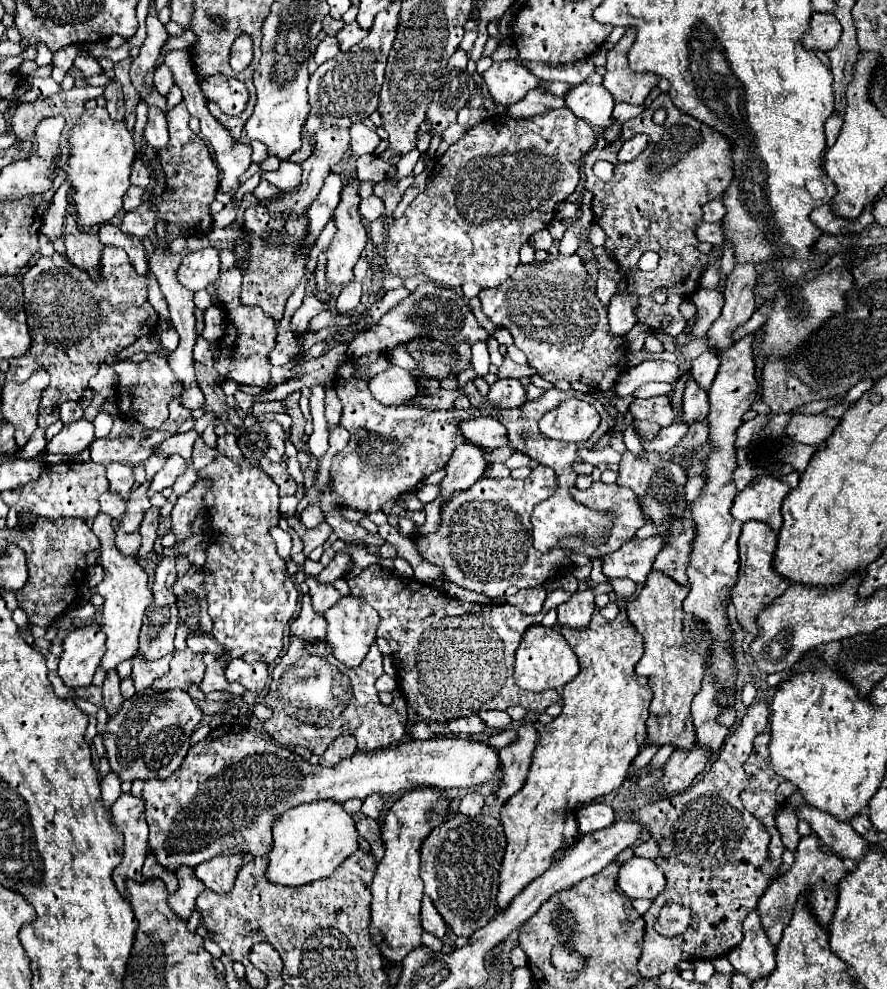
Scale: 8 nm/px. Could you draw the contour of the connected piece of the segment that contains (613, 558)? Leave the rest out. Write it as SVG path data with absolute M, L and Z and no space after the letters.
M654 535L648 539L626 541L618 551L608 553L602 559L602 573L610 579L628 577L634 583L644 583L646 575L652 569L652 563L658 551L664 547L664 537Z

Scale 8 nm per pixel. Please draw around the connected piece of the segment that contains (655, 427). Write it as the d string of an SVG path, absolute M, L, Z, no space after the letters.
M634 420L633 424L636 427L638 435L649 441L651 441L660 430L660 426L658 424L647 420Z

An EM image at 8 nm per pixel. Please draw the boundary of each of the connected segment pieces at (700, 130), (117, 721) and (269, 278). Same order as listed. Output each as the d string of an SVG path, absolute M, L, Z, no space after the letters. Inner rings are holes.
M662 93L638 117L622 125L622 135L618 141L608 143L604 149L592 149L586 155L584 173L584 189L592 193L594 223L606 233L604 249L608 257L620 263L626 271L634 271L634 277L626 285L626 293L640 295L638 305L634 307L638 323L650 327L652 331L666 331L674 337L680 335L688 321L680 317L678 305L692 297L692 293L698 289L704 267L708 265L708 255L698 251L694 227L702 223L702 207L708 201L722 197L724 189L732 181L728 139L714 129L708 129L694 117L680 113L672 105L668 93ZM660 107L666 109L666 121L656 125L652 121L652 113ZM636 133L646 133L650 137L648 147L634 161L620 163L620 145ZM598 159L610 161L614 165L614 177L608 183L600 181L592 173L592 165ZM646 251L656 251L660 255L658 267L650 273L638 267L642 253ZM660 287L668 289L668 301L664 305L658 305L652 299L652 291ZM664 313L674 317L666 329L660 323L660 315Z
M180 689L166 691L162 697L132 697L124 701L120 713L110 717L106 725L104 747L110 769L118 773L120 781L166 779L182 765L190 749L190 737L200 719L200 709L190 695Z
M254 205L244 211L244 229L252 235L250 247L250 263L244 271L242 295L244 305L258 305L264 313L268 313L274 321L280 321L284 315L286 299L296 289L298 281L304 277L304 267L308 261L308 253L300 249L300 241L308 231L306 215L302 217L276 217L268 213L264 205Z

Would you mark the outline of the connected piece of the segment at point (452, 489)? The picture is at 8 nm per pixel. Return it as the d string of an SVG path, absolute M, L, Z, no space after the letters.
M466 443L454 449L448 465L446 477L440 481L440 497L448 503L456 491L470 489L486 469L486 459L482 455L482 447L474 443Z

